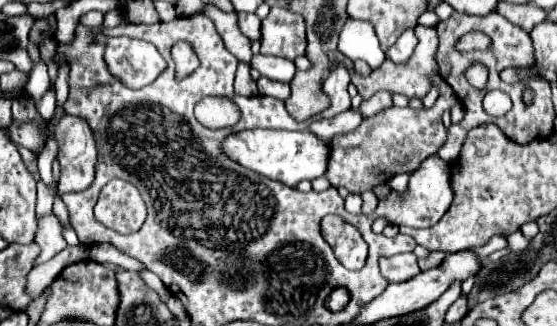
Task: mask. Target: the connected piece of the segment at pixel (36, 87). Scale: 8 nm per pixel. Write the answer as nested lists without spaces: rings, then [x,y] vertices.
[[[29,39],[27,51],[29,51],[29,57],[33,61],[33,67],[31,67],[31,75],[29,75],[31,79],[29,79],[25,95],[31,97],[33,101],[37,101],[49,89],[49,73],[47,73],[47,63],[43,61],[43,57],[39,53],[39,43]]]

